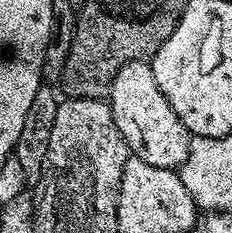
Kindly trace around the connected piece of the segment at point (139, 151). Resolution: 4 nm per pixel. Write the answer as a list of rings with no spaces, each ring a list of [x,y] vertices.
[[[144,59],[127,61],[127,65],[115,73],[107,102],[123,141],[136,158],[159,169],[180,169],[183,161],[187,161],[191,136],[183,121],[175,117],[175,109],[171,109],[167,97],[163,97],[155,82],[152,62]]]

